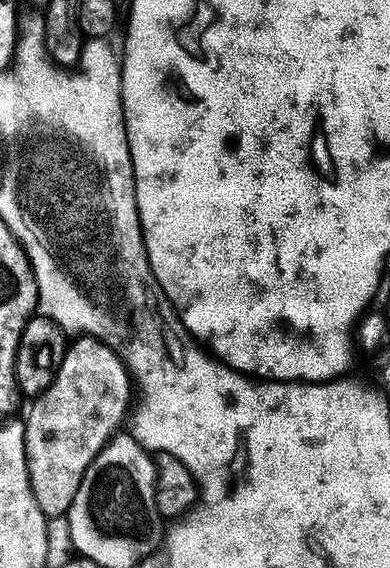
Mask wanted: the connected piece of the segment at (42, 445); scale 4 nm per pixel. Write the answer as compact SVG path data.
M91 337L77 338L77 343L73 342L68 348L68 352L64 355L62 365L58 369L58 373L54 377L54 381L46 388L45 391L40 392L35 396L32 408L28 411L28 419L23 420L24 425L24 452L28 458L28 480L32 486L32 492L36 498L37 505L42 509L45 517L64 517L67 516L70 505L74 501L74 493L78 493L78 485L82 481L82 477L86 473L88 466L94 461L94 457L110 437L110 432L120 423L120 418L124 415L126 407L126 381L128 382L127 368L117 358L112 348L107 347L104 343L99 343L97 339Z

